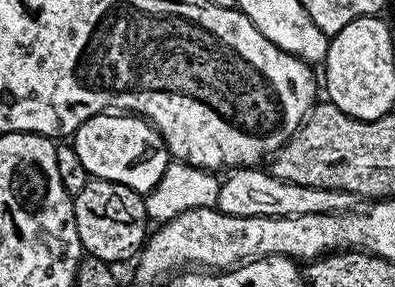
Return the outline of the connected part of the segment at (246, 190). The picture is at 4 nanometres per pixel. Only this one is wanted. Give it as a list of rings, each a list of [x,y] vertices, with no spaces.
[[[237,167],[231,170],[220,182],[215,208],[235,217],[301,217],[339,213],[353,208],[354,198],[350,193],[290,183],[273,177],[271,172],[264,170],[263,173],[262,170],[260,167]]]

